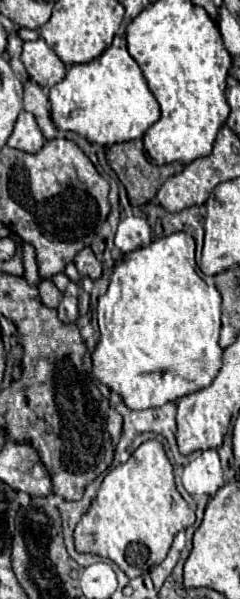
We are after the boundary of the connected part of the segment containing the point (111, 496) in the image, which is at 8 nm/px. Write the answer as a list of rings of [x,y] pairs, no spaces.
[[[146,440],[132,452],[128,462],[106,474],[96,500],[74,530],[74,542],[78,552],[110,558],[128,578],[138,578],[166,558],[174,536],[192,526],[194,520],[194,512],[176,490],[164,446],[158,440]]]

